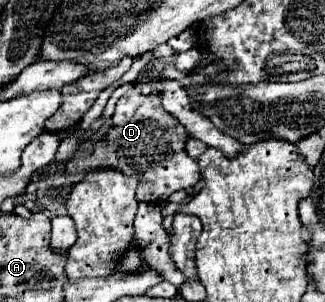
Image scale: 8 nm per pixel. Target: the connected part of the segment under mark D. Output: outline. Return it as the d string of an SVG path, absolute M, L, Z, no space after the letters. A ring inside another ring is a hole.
M123 96L117 102L113 118L107 122L103 140L85 152L77 152L67 164L67 182L77 182L87 168L117 168L125 174L139 174L139 200L161 202L167 200L175 190L193 188L199 182L197 160L185 154L187 132L167 110L163 110L159 96ZM161 144L161 150L157 148ZM163 164L163 166L159 166Z

